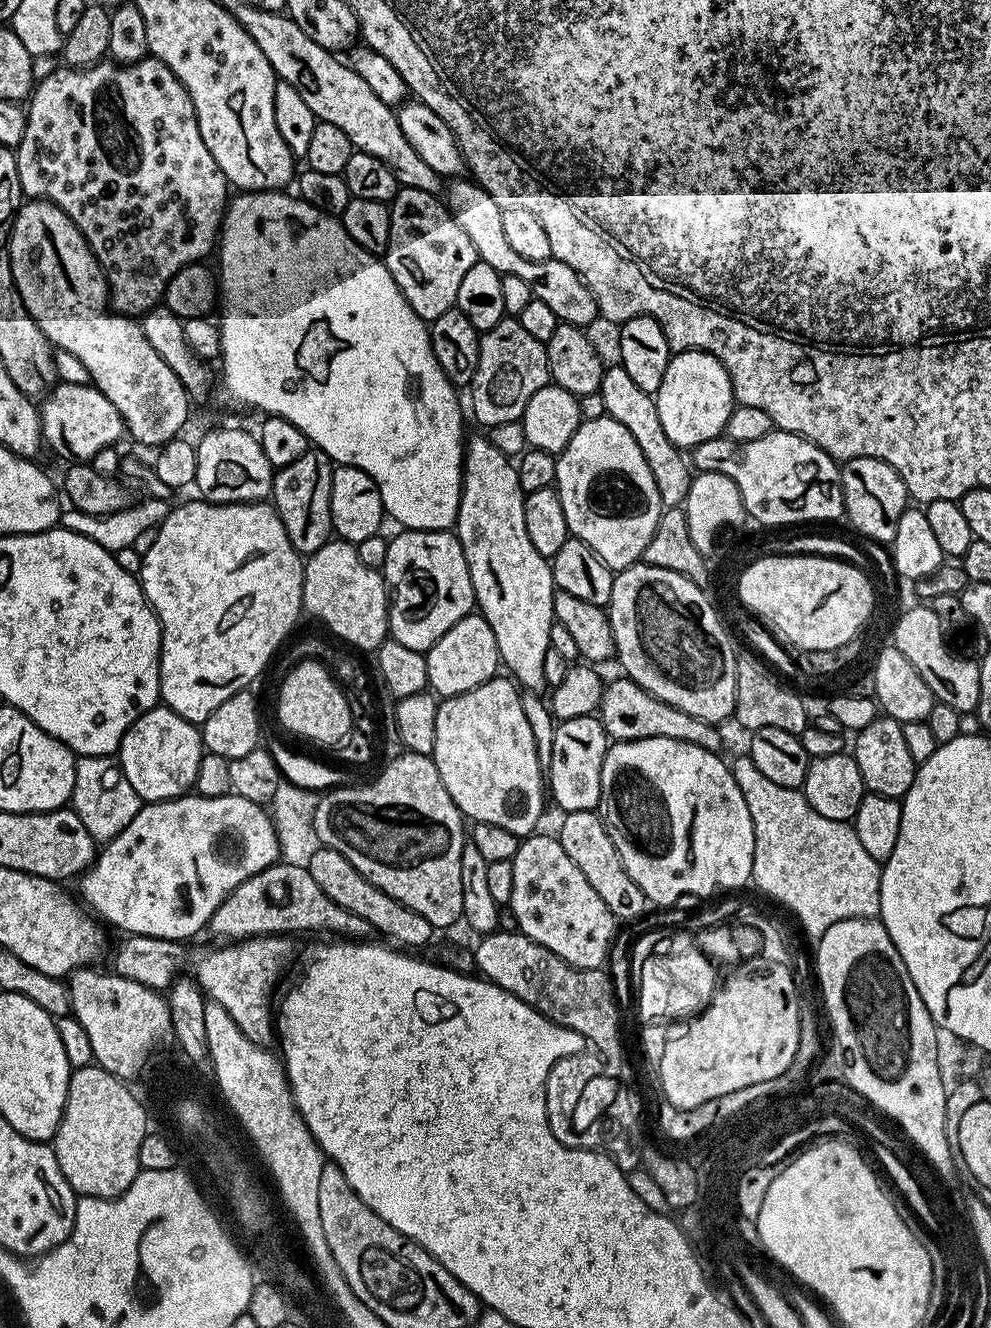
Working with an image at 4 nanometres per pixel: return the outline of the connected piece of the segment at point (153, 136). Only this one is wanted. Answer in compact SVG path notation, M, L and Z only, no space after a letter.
M145 58L135 64L117 67L118 70L113 76L113 65L106 63L108 62L95 63L91 67L61 66L57 72L50 73L41 84L39 81L33 87L26 104L26 130L22 134L22 142L14 149L18 182L25 197L33 200L51 200L72 219L74 226L84 235L88 249L96 255L96 260L106 273L111 311L121 316L139 318L163 301L170 278L174 278L174 274L178 274L182 266L203 261L208 258L204 256L210 255L211 252L213 255L218 244L220 226L224 222L224 210L228 207L230 199L230 185L218 162L214 162L214 154L210 154L210 150L206 150L206 142L202 142L192 99L188 97L184 84L178 82L178 78L162 61Z

